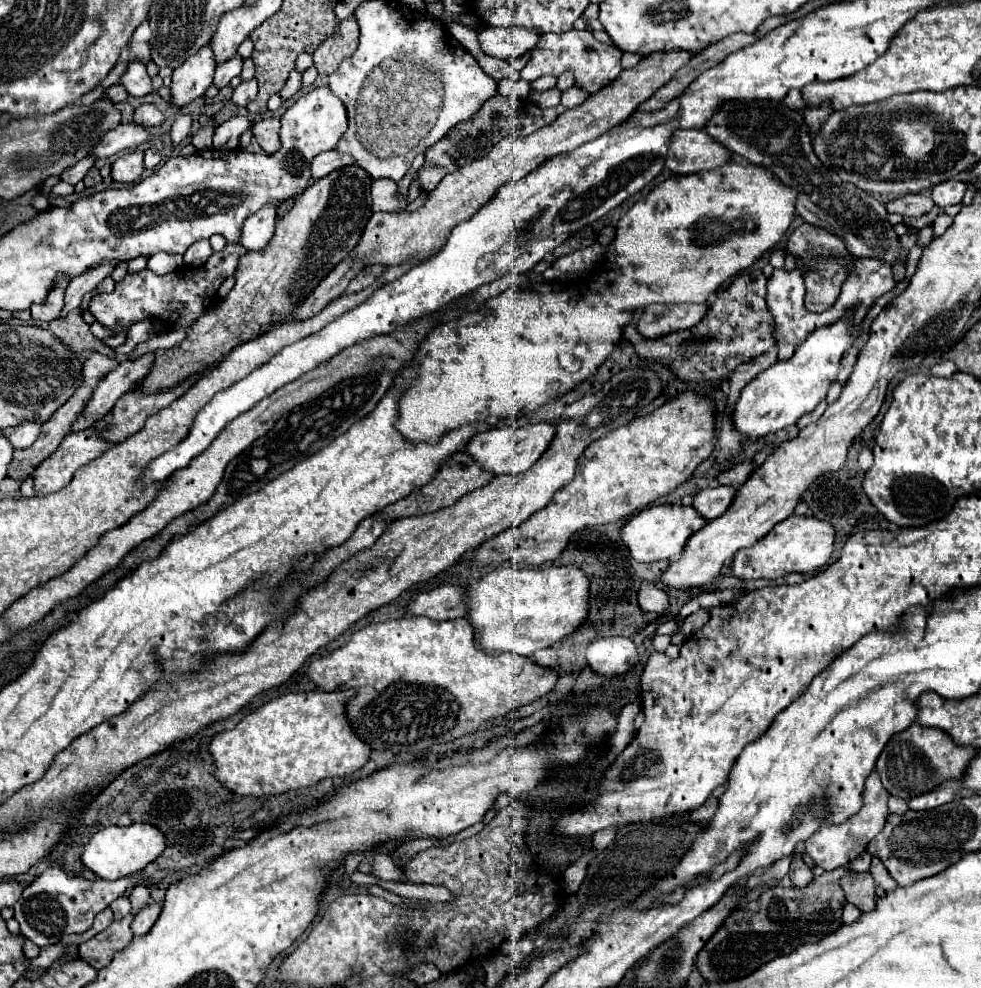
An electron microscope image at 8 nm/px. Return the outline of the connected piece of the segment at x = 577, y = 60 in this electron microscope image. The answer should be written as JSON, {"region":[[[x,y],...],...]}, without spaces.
{"region":[[[570,29],[560,35],[546,33],[538,41],[538,45],[532,49],[532,59],[522,69],[522,79],[536,81],[542,75],[560,75],[562,71],[570,69],[570,71],[574,71],[574,81],[578,87],[584,87],[588,93],[598,93],[612,79],[616,79],[618,73],[622,71],[620,57],[622,57],[622,51],[616,45],[596,41],[588,29],[584,29],[584,31]]]}

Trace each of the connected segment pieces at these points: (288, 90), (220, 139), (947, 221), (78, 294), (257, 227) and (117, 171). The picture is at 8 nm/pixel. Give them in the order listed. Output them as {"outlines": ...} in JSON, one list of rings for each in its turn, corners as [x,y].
{"outlines":[[[[294,69],[292,73],[290,73],[290,79],[286,81],[286,85],[284,85],[284,89],[280,91],[280,95],[282,95],[282,99],[290,99],[298,89],[302,87],[302,73],[298,71],[298,69]]],[[[232,117],[224,121],[214,133],[214,147],[226,151],[238,149],[238,139],[248,129],[252,129],[252,121],[248,117]]],[[[945,213],[939,214],[933,223],[934,237],[944,234],[946,229],[952,224],[953,218]]],[[[102,261],[102,265],[96,265],[94,269],[88,269],[86,273],[74,277],[66,289],[66,303],[62,309],[60,317],[66,317],[72,309],[82,305],[82,299],[88,297],[100,283],[104,277],[108,277],[116,267],[116,261]]],[[[278,203],[264,205],[262,209],[258,209],[258,213],[252,213],[244,221],[240,245],[244,245],[246,249],[264,249],[268,245],[276,225],[276,207]]],[[[130,151],[130,153],[120,155],[112,163],[112,179],[118,181],[118,183],[134,183],[134,181],[138,181],[138,177],[144,171],[142,157],[144,157],[142,151]]]]}

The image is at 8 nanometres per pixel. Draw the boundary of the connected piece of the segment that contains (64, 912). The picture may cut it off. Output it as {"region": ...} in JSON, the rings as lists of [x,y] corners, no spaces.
{"region":[[[48,867],[22,891],[22,897],[14,905],[14,919],[20,923],[22,937],[30,939],[38,947],[54,945],[72,933],[84,933],[86,929],[90,929],[96,913],[106,909],[126,889],[144,885],[146,881],[148,877],[144,873],[134,873],[116,881],[88,881],[82,877],[68,877],[60,867]]]}

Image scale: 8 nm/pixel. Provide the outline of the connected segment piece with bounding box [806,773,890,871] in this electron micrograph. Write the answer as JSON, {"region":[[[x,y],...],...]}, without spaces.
{"region":[[[872,773],[866,781],[866,787],[864,787],[864,805],[862,809],[848,817],[846,823],[842,825],[828,825],[824,823],[820,827],[818,833],[814,833],[808,841],[806,841],[806,853],[812,857],[812,861],[816,865],[820,865],[824,871],[834,871],[842,865],[846,865],[848,861],[856,859],[860,853],[866,851],[866,845],[872,841],[872,837],[882,831],[884,823],[886,823],[886,815],[888,815],[888,807],[886,807],[886,801],[888,801],[888,793],[882,789],[882,783],[878,779],[876,773]]]}

